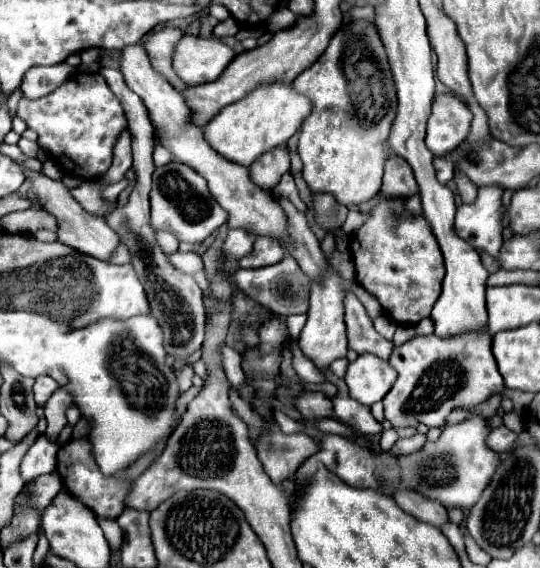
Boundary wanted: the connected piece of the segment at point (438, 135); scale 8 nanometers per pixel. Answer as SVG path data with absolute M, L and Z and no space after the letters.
M454 93L436 95L426 131L428 149L434 155L452 153L470 133L470 123L472 113L460 97Z

